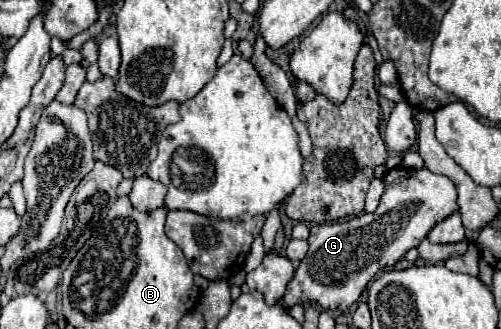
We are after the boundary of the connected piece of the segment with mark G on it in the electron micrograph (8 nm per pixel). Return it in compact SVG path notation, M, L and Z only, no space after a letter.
M401 166L393 168L383 176L383 186L385 186L385 192L383 192L381 202L373 214L363 212L363 214L353 216L351 220L345 220L345 222L315 224L311 228L309 252L301 260L299 268L295 270L295 278L289 282L287 294L283 298L283 302L287 306L301 304L301 302L315 302L315 304L329 308L329 310L349 308L351 304L355 304L359 300L361 292L365 290L369 280L375 278L375 274L379 270L393 268L405 256L407 250L419 246L419 242L431 232L431 228L435 224L443 222L445 218L449 218L451 214L455 214L459 210L457 190L455 190L453 182L447 176L433 174L427 168L421 168L421 170L411 170L411 168L401 168Z

